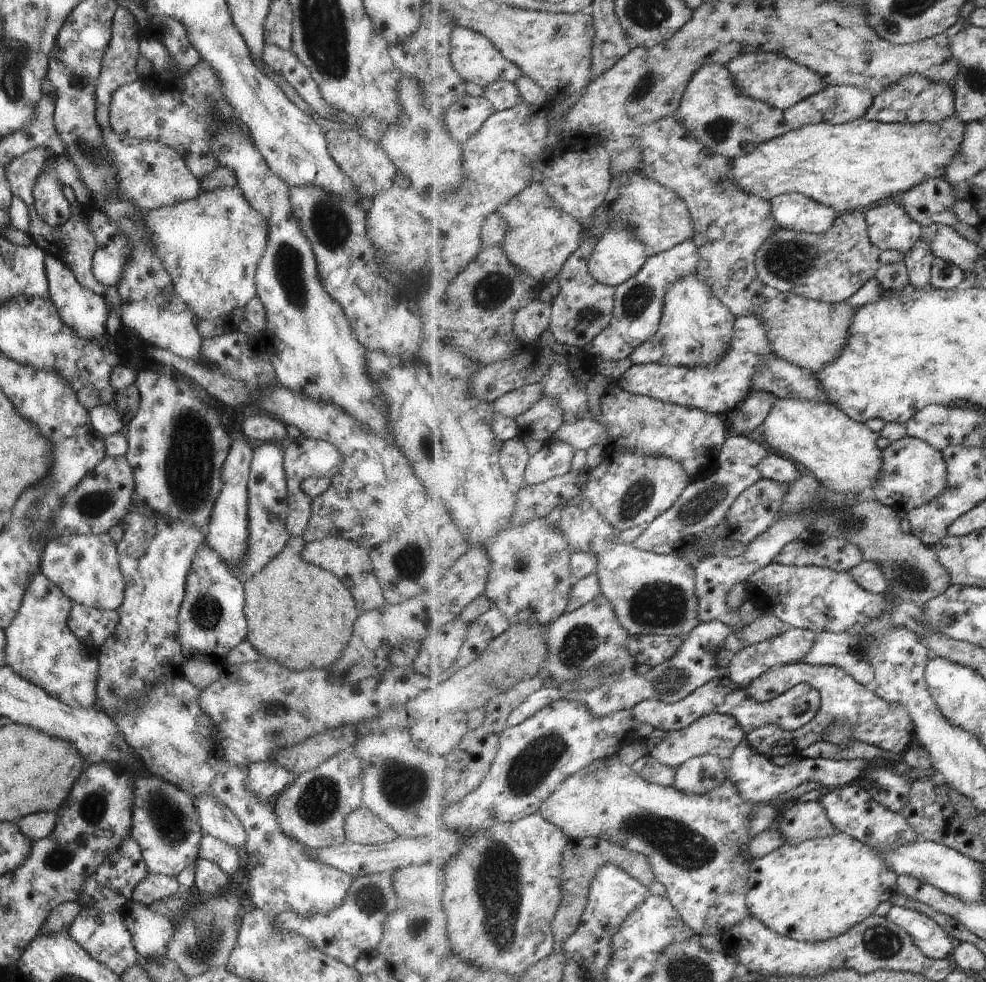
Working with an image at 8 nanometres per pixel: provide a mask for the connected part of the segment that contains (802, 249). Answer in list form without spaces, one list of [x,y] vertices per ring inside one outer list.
[[[842,213],[832,226],[832,230],[824,235],[815,233],[797,232],[793,229],[778,230],[756,256],[756,269],[760,279],[779,293],[795,293],[806,299],[821,301],[827,304],[847,303],[852,296],[861,290],[870,280],[876,278],[877,271],[882,267],[880,261],[882,250],[872,243],[868,235],[866,213]]]

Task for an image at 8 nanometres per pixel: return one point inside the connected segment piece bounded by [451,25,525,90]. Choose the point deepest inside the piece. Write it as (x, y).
(475, 57)

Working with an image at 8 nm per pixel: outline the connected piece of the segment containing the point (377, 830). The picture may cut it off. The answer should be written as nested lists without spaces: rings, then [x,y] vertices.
[[[363,805],[348,812],[344,818],[344,838],[349,842],[372,845],[389,842],[397,836],[391,827]]]

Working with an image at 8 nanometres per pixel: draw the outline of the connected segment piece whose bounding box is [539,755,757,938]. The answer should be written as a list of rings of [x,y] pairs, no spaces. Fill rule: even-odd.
[[[611,755],[607,759],[599,759],[597,762],[589,765],[587,768],[581,770],[576,775],[565,779],[560,787],[544,802],[544,806],[540,808],[539,812],[554,825],[562,828],[565,834],[572,839],[584,839],[587,837],[599,837],[605,840],[613,841],[614,843],[623,845],[629,850],[635,851],[639,854],[644,854],[647,860],[652,864],[653,872],[656,874],[656,880],[666,887],[666,896],[675,905],[675,908],[680,912],[681,918],[685,924],[694,930],[696,937],[706,937],[707,935],[719,935],[725,930],[733,928],[736,924],[747,919],[752,912],[749,910],[748,900],[748,880],[750,868],[754,858],[749,854],[749,844],[751,844],[752,820],[756,815],[756,804],[753,801],[747,800],[733,784],[733,781],[726,778],[721,786],[713,789],[711,792],[704,795],[690,795],[686,792],[681,792],[679,789],[673,787],[666,787],[665,785],[658,785],[657,783],[648,782],[642,776],[639,776],[630,763],[621,764],[621,760],[617,755]]]

